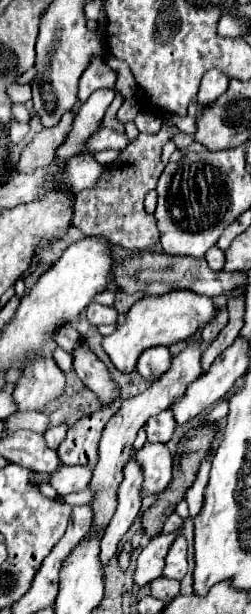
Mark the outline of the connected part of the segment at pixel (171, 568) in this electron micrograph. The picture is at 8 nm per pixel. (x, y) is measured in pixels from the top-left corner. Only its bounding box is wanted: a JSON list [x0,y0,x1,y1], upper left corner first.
[164,535,188,579]

